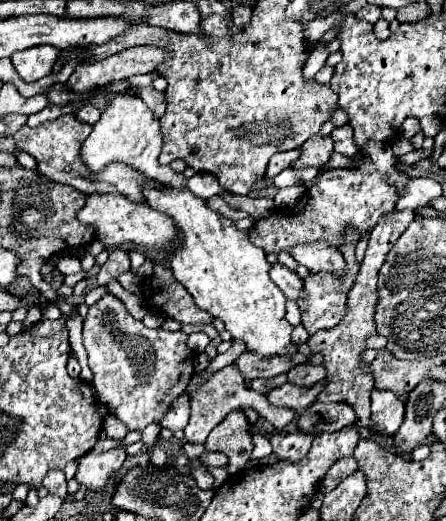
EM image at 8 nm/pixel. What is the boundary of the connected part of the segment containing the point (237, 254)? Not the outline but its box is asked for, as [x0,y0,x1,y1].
[143,182,297,356]

